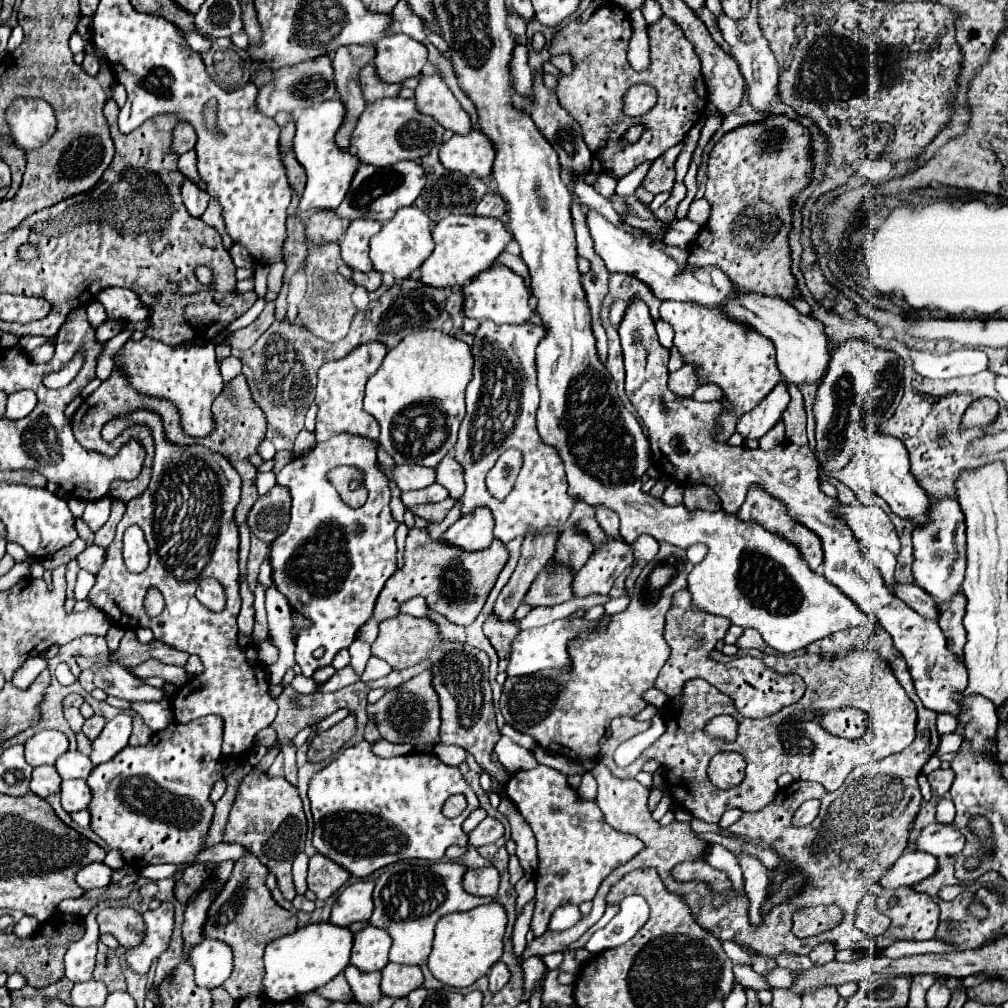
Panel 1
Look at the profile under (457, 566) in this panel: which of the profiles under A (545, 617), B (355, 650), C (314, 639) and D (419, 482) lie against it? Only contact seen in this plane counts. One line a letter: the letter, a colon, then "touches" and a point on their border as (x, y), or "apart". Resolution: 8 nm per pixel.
A: apart
B: touches (363, 640)
C: touches (374, 604)
D: apart

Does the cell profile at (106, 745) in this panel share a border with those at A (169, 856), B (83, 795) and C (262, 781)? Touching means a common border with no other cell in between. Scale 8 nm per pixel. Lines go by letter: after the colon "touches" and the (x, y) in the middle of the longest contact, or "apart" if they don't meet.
A: touches (113, 757)
B: apart
C: apart

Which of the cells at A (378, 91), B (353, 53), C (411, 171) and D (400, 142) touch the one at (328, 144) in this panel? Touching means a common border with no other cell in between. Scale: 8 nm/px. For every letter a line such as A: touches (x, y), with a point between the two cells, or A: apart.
A: apart
B: touches (340, 124)
C: touches (348, 188)
D: touches (355, 156)

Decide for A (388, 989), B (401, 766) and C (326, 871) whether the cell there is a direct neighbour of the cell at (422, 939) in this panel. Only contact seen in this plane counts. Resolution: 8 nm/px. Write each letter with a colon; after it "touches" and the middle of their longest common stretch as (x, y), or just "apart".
A: touches (404, 964)
B: touches (394, 862)
C: apart

